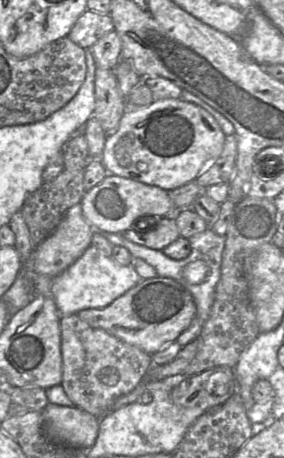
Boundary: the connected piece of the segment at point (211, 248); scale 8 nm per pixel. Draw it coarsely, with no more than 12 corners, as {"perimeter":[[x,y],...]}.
{"perimeter":[[209,226],[174,260],[162,250],[101,233],[191,293],[197,312],[176,342],[200,336],[221,277],[226,238]]}

